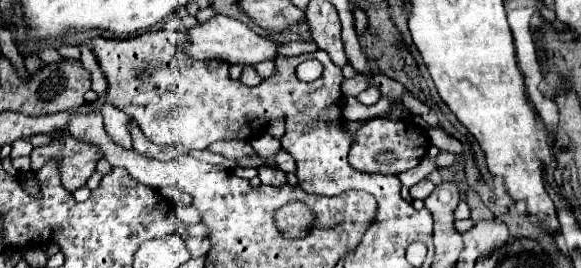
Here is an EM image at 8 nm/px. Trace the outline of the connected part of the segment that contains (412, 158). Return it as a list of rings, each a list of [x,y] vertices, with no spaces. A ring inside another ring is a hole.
[[[373,118],[367,120],[353,138],[351,150],[349,150],[349,164],[361,172],[381,172],[381,174],[399,174],[405,172],[409,168],[415,168],[427,154],[427,146],[429,140],[425,136],[425,132],[421,128],[417,128],[411,122],[403,122],[403,120],[387,120],[387,118]],[[383,152],[391,152],[393,160],[387,166],[377,164],[377,154]]]

